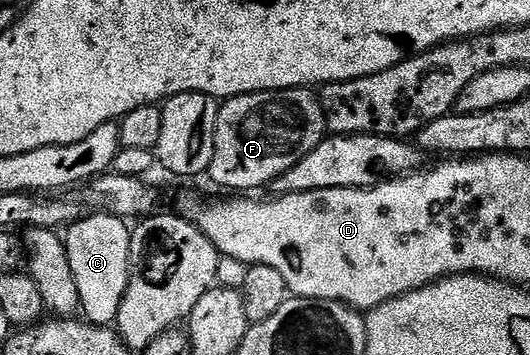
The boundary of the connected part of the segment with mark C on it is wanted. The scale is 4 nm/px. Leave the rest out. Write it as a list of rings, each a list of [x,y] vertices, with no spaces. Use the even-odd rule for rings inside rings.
[[[93,212],[66,227],[63,239],[66,244],[66,255],[69,256],[70,271],[73,272],[73,278],[77,283],[80,311],[84,319],[96,326],[112,325],[118,319],[121,300],[124,298],[125,288],[128,287],[128,262],[131,259],[130,225],[112,214]]]

